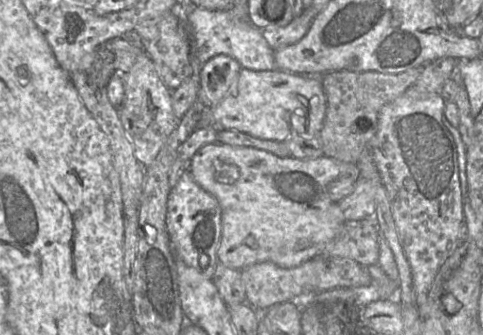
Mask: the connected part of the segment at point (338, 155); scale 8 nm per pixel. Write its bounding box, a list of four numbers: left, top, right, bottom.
[307,67,423,164]

